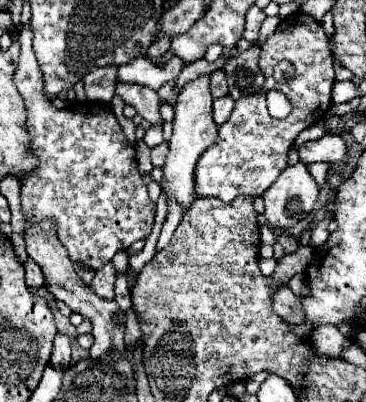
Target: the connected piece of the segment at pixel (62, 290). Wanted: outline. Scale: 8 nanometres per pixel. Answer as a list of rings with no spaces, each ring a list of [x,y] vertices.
[[[43,222],[43,226],[25,226],[25,234],[27,234],[27,254],[29,258],[33,258],[45,272],[47,278],[47,290],[57,298],[63,300],[73,312],[83,314],[85,318],[89,318],[93,322],[93,346],[91,346],[91,356],[99,358],[99,354],[107,352],[107,350],[115,350],[115,352],[123,352],[123,332],[125,332],[125,314],[123,310],[117,306],[117,302],[113,300],[101,300],[93,294],[93,290],[89,286],[85,286],[79,276],[73,270],[73,262],[67,256],[67,250],[59,244],[53,226],[47,226],[47,222]]]

